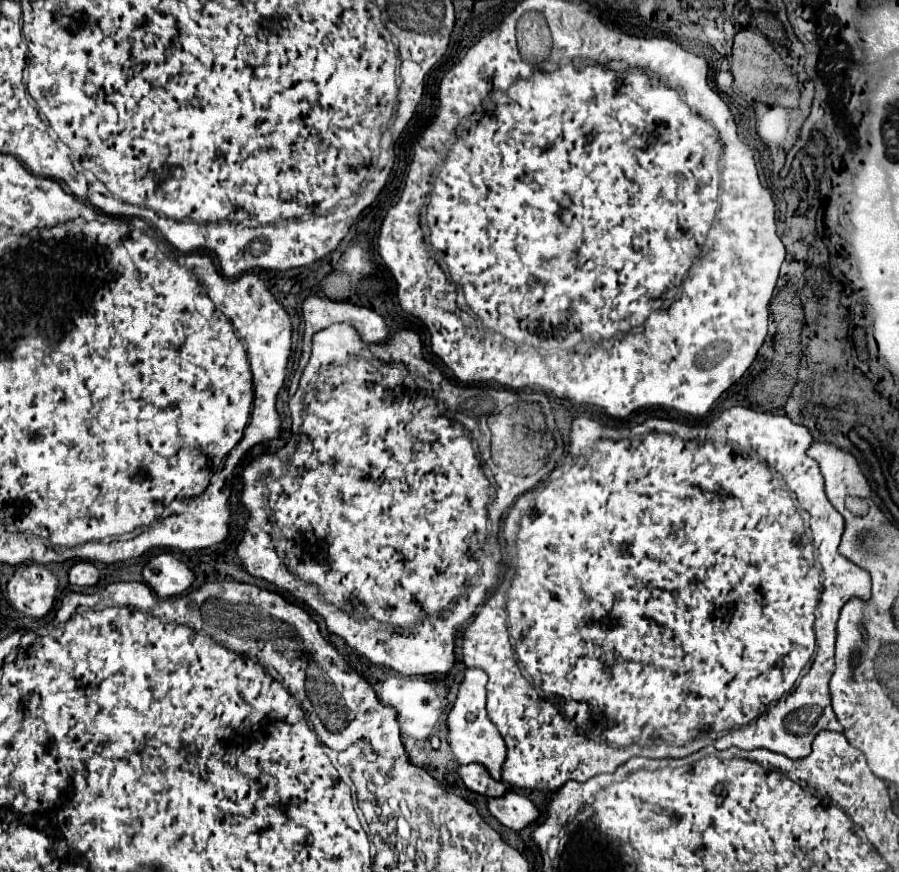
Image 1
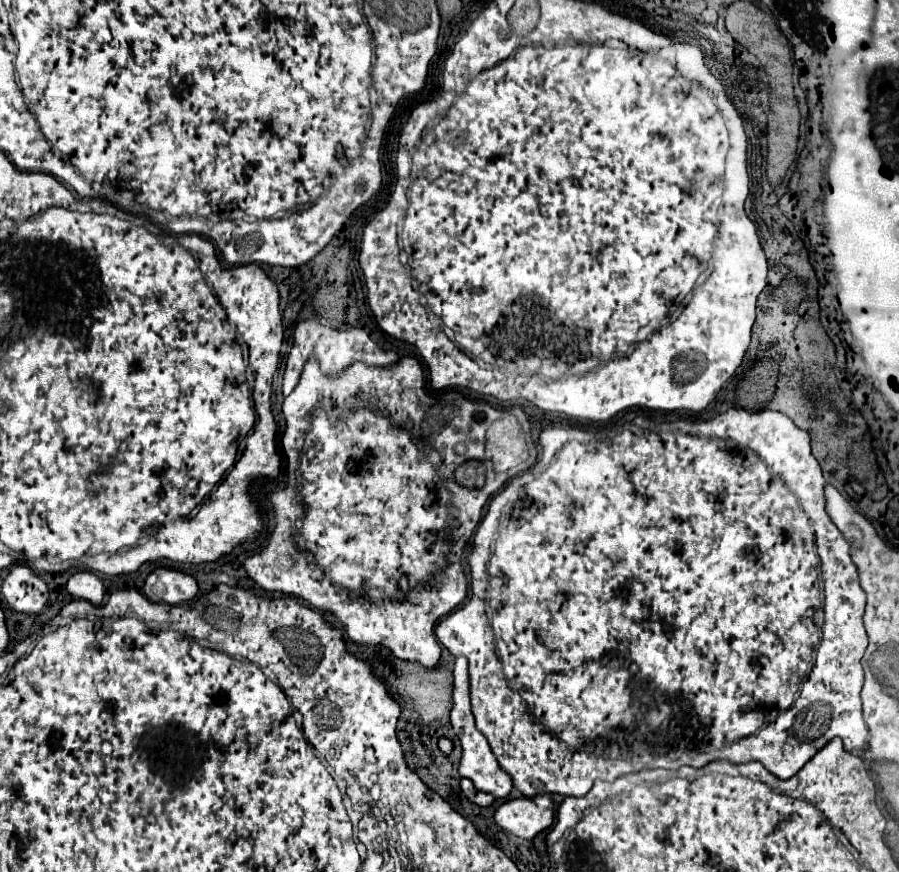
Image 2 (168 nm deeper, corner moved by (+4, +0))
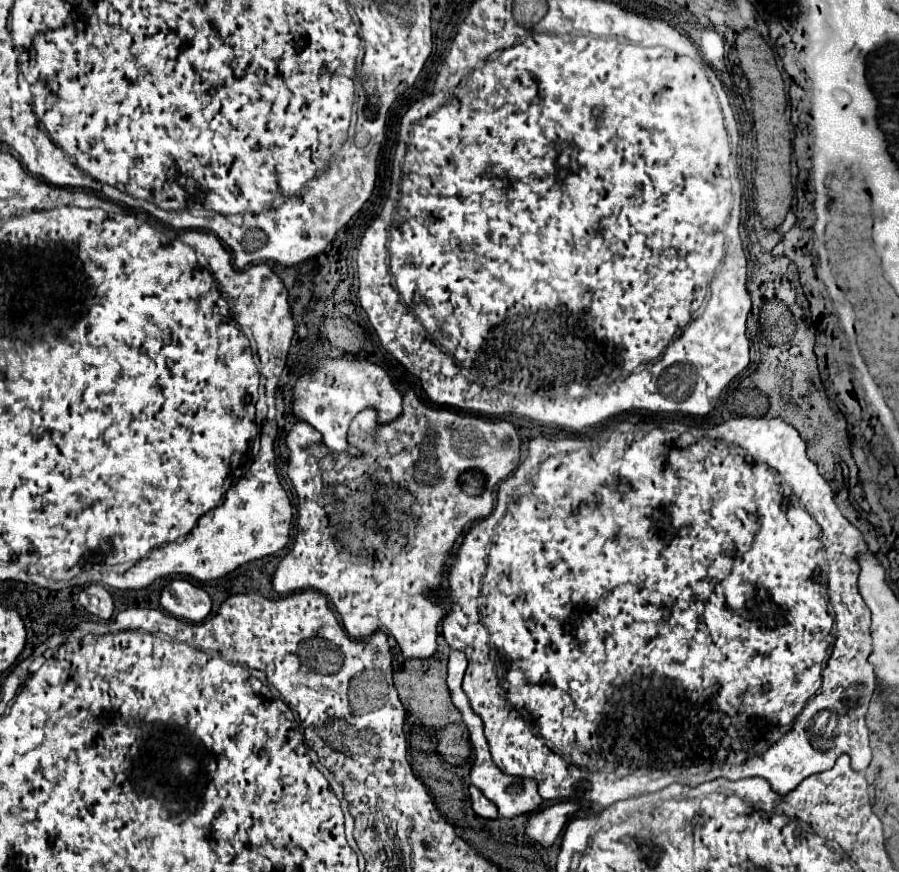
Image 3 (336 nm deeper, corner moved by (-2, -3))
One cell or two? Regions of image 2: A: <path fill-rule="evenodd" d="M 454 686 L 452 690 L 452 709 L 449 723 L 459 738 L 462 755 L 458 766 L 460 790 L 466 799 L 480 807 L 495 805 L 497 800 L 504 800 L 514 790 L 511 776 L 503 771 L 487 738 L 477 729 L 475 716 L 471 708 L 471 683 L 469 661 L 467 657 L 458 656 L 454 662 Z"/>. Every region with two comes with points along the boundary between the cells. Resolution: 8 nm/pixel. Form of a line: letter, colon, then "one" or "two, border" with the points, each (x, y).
A: two, border (462, 777), (468, 777), (477, 788), (490, 793), (496, 800)

